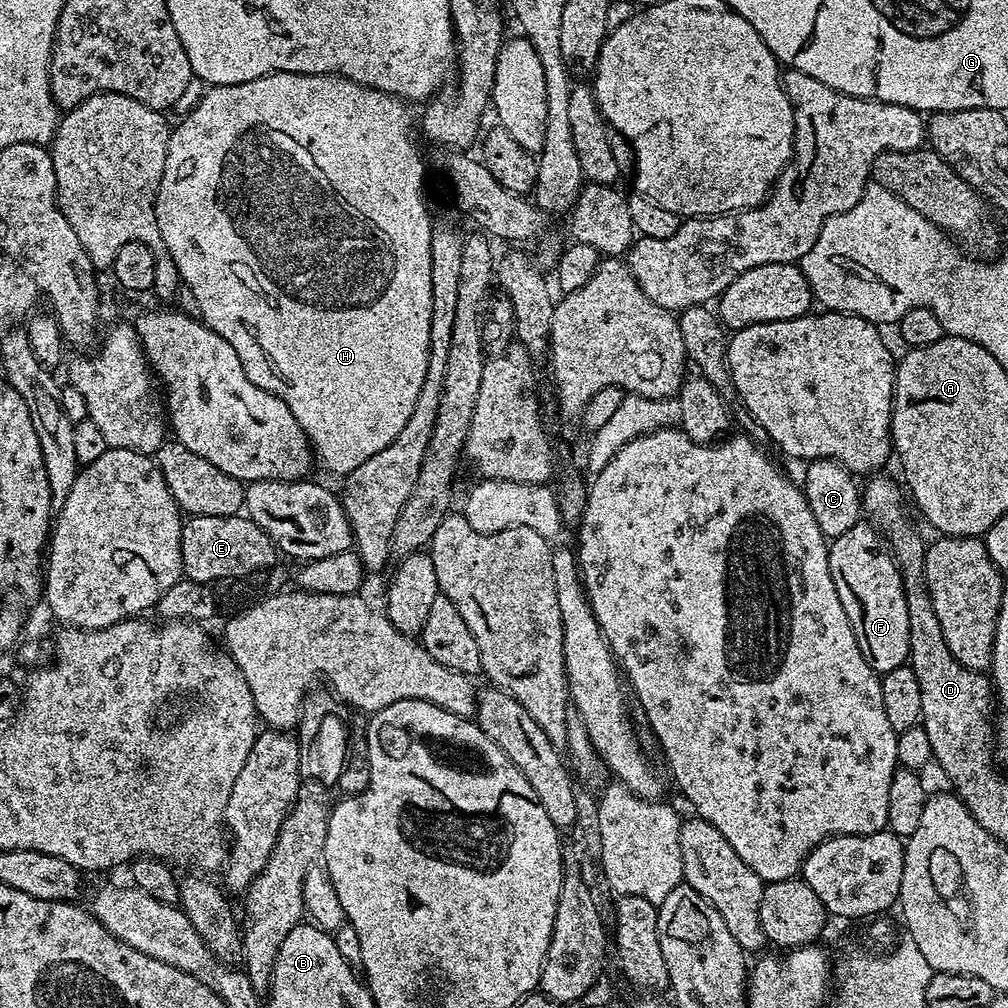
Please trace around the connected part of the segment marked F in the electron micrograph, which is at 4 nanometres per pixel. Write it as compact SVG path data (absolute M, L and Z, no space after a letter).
M855 524L846 530L846 534L835 537L829 543L828 561L830 574L834 578L834 590L838 590L842 610L846 610L846 618L850 618L862 658L866 658L877 674L883 674L905 667L910 642L910 618L900 571L891 552L872 552L876 540L878 544L878 533L871 524Z

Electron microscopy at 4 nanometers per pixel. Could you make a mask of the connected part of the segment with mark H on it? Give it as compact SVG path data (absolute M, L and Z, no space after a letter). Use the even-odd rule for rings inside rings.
M272 72L272 73L270 73L270 75L269 75L269 76L263 76L263 77L262 77L262 78L258 78L258 79L257 79L257 80L251 80L251 81L250 81L250 82L246 82L246 83L245 83L245 84L218 84L218 85L215 85L215 86L212 86L212 87L209 87L209 88L208 88L208 89L207 89L207 91L208 91L208 93L206 93L206 94L205 94L205 96L204 96L204 97L202 97L202 98L201 98L201 100L200 100L200 101L198 101L198 102L197 102L197 104L196 104L196 105L194 105L194 106L193 106L193 108L192 108L192 109L190 109L190 110L189 110L189 112L188 112L188 117L186 117L186 118L185 118L185 120L184 120L184 121L182 121L182 122L181 122L181 124L180 124L180 125L178 125L178 126L177 126L177 128L176 128L176 125L175 125L175 127L173 127L173 128L172 128L172 129L171 129L171 134L172 134L172 137L171 137L171 138L170 138L170 142L169 142L169 143L168 143L168 153L167 153L167 154L166 154L166 170L165 170L165 171L164 171L164 173L163 173L163 174L162 174L162 182L161 182L161 183L160 183L160 189L159 189L159 190L158 190L158 194L157 194L157 195L156 195L156 217L157 217L157 218L158 218L158 230L159 230L159 231L160 231L160 233L161 233L161 234L162 234L162 242L166 242L166 250L170 250L170 258L174 258L174 266L178 266L178 274L179 274L179 275L180 275L180 278L181 278L181 281L182 281L182 284L183 284L183 287L184 287L184 288L185 288L185 289L186 289L186 292L189 292L189 294L190 294L190 295L192 295L192 300L193 300L193 302L194 302L194 303L196 303L196 308L197 308L197 310L196 310L196 309L195 309L195 311L196 311L196 312L197 312L197 313L198 313L198 316L199 316L199 319L200 319L200 320L201 320L201 321L203 321L203 323L205 323L205 324L207 324L207 325L208 325L208 328L209 328L209 329L210 329L210 330L214 330L214 334L218 334L218 335L219 335L219 336L221 336L221 337L222 337L222 338L226 338L226 342L230 342L230 346L234 346L234 354L238 354L238 362L242 362L242 370L246 370L246 378L250 378L250 382L254 382L254 386L258 386L258 387L259 387L259 388L261 388L261 389L262 389L262 390L266 390L266 391L267 391L267 392L269 392L269 393L270 393L270 394L274 394L274 395L275 395L275 396L277 396L277 397L278 397L278 398L282 398L282 402L286 402L286 406L290 406L290 414L294 414L294 418L298 418L298 426L302 426L302 430L303 430L303 431L304 431L304 433L306 433L306 435L308 435L308 442L309 442L309 444L311 444L311 445L312 445L312 451L313 451L313 453L314 453L314 456L315 456L315 459L316 459L316 460L317 460L317 461L319 461L319 463L320 463L320 460L321 460L321 462L322 462L322 463L324 463L324 464L325 464L325 466L326 466L326 467L328 467L328 468L329 468L329 470L330 470L330 471L332 471L332 472L340 472L340 473L339 473L339 474L347 474L347 473L350 473L350 472L352 472L352 471L354 471L354 470L355 470L355 468L357 468L357 467L358 467L358 466L362 466L362 462L366 462L366 458L370 458L370 457L371 457L371 456L372 456L372 455L373 455L373 454L378 454L378 450L383 450L383 448L385 448L385 446L390 446L390 442L394 442L394 438L398 438L398 430L402 430L402 426L406 426L406 418L410 418L410 410L414 410L414 402L418 402L418 390L422 390L422 378L426 378L426 366L427 366L427 365L428 365L428 351L429 351L429 350L430 350L430 238L431 238L431 237L432 237L432 221L433 221L433 217L432 217L432 216L431 216L431 215L429 215L429 216L428 216L428 208L427 208L427 206L426 206L426 205L424 205L424 192L423 192L423 188L424 188L424 164L425 164L425 168L426 168L426 160L423 160L423 158L422 158L422 157L420 157L420 152L419 152L419 150L418 150L418 149L416 149L416 144L415 144L415 142L414 142L414 141L412 141L412 124L413 124L413 128L414 128L414 116L413 116L413 120L412 120L412 116L411 116L411 114L410 114L410 113L408 113L408 108L409 108L409 105L408 105L408 104L407 104L407 103L405 103L405 101L403 101L403 100L401 100L401 99L400 99L400 97L398 97L398 96L391 96L391 94L390 94L390 93L388 93L388 92L379 92L379 91L378 91L378 90L377 90L377 89L376 89L376 88L364 88L364 87L363 87L363 86L362 86L362 85L361 85L361 84L359 84L359 83L358 83L358 82L354 82L354 81L353 81L353 80L347 80L347 79L346 79L346 77L344 77L344 76L329 76L329 75L326 75L326 76L315 76L315 75L314 75L314 74L302 74L302 73L301 73L301 72Z

